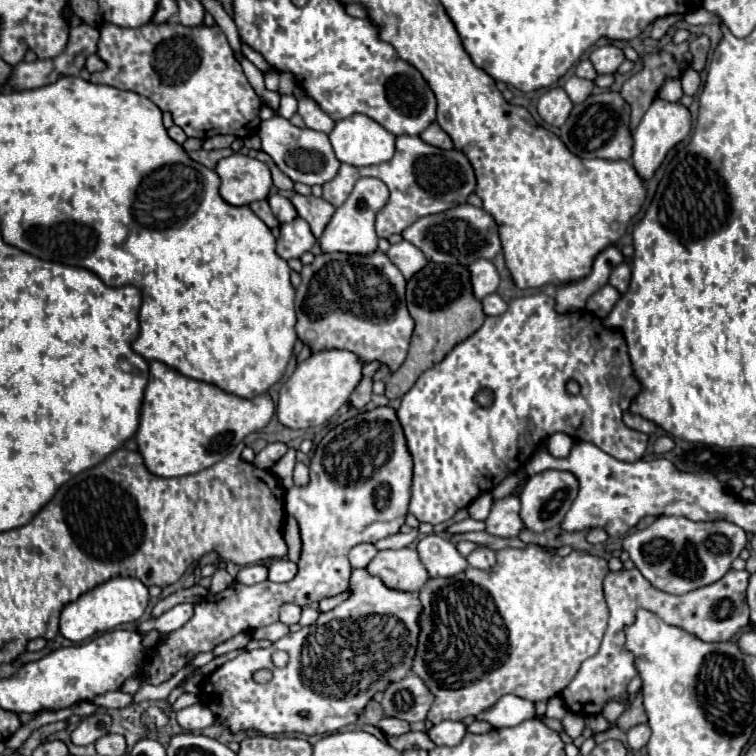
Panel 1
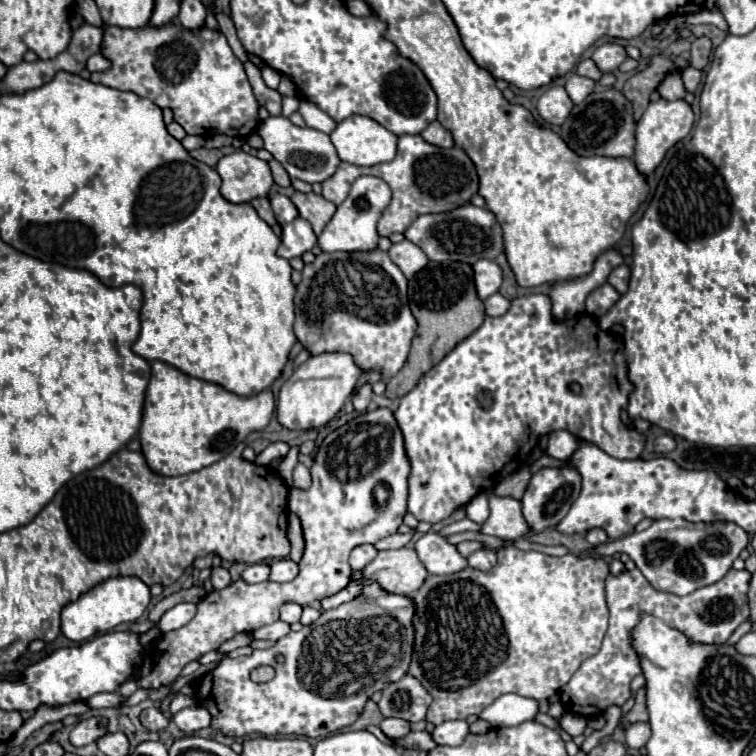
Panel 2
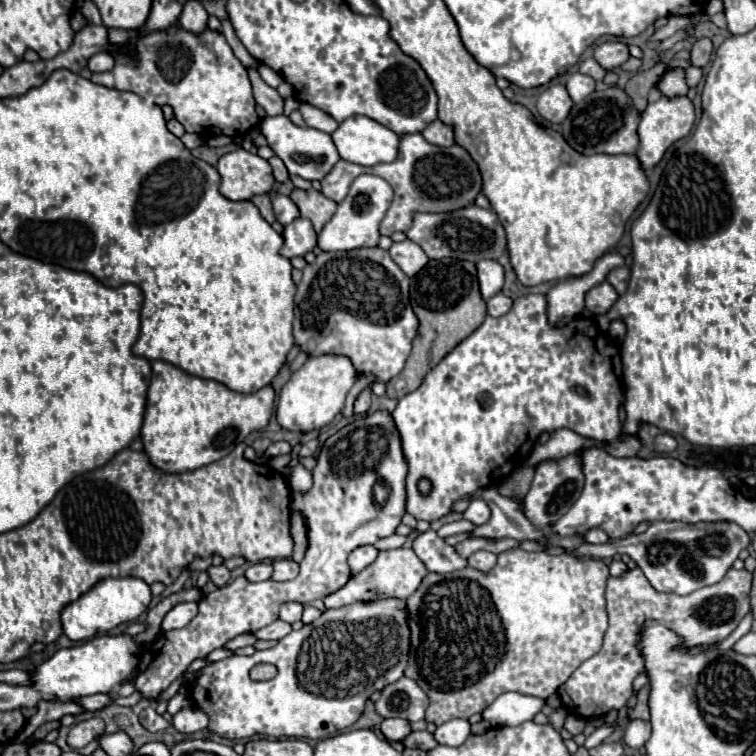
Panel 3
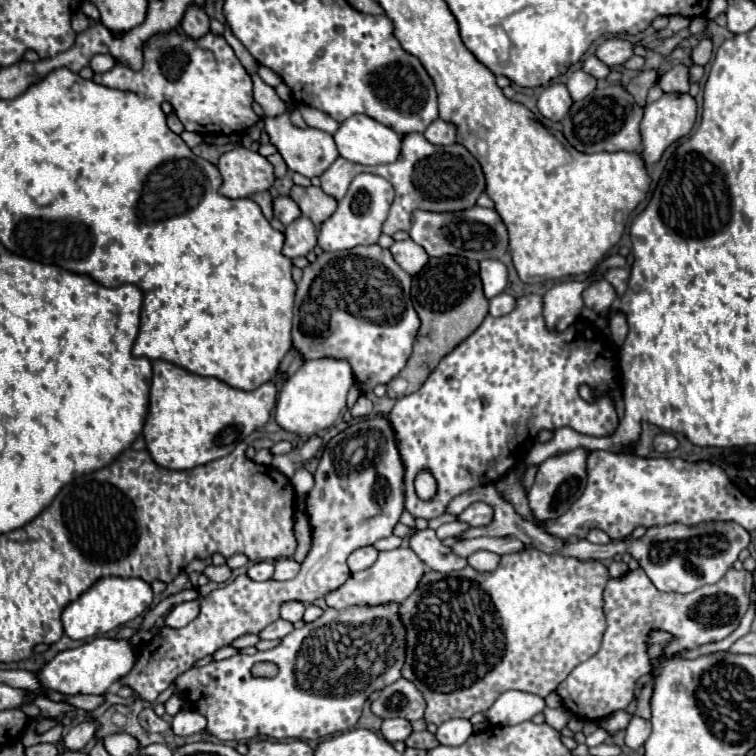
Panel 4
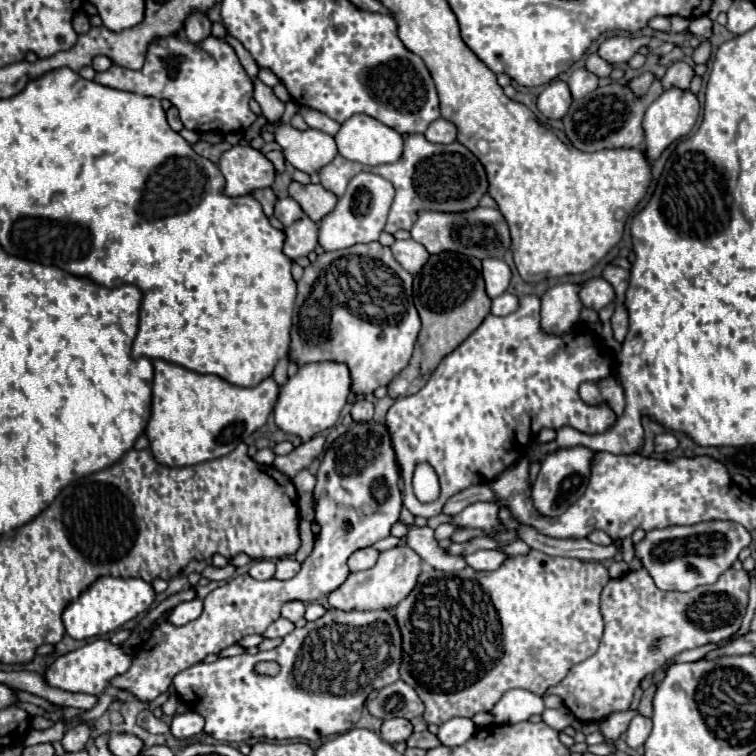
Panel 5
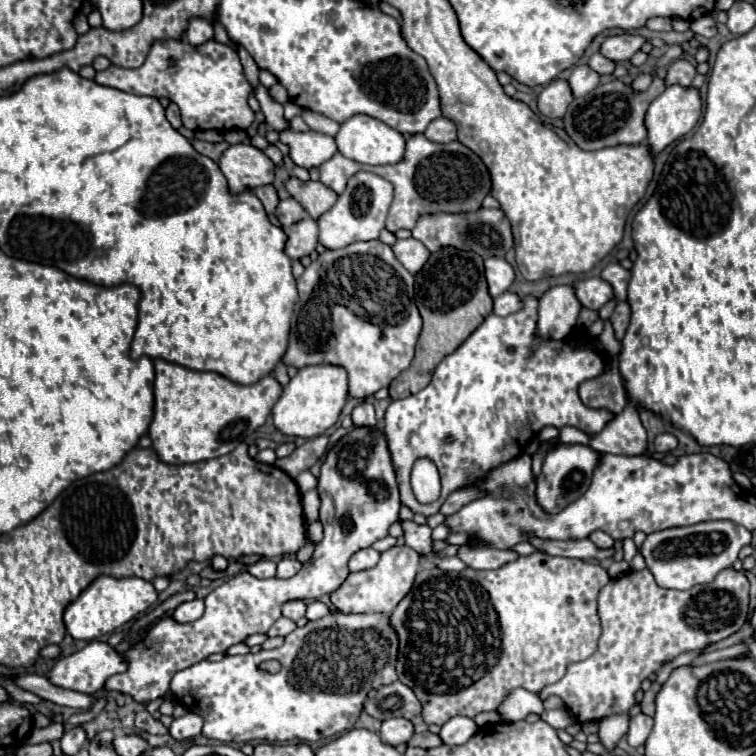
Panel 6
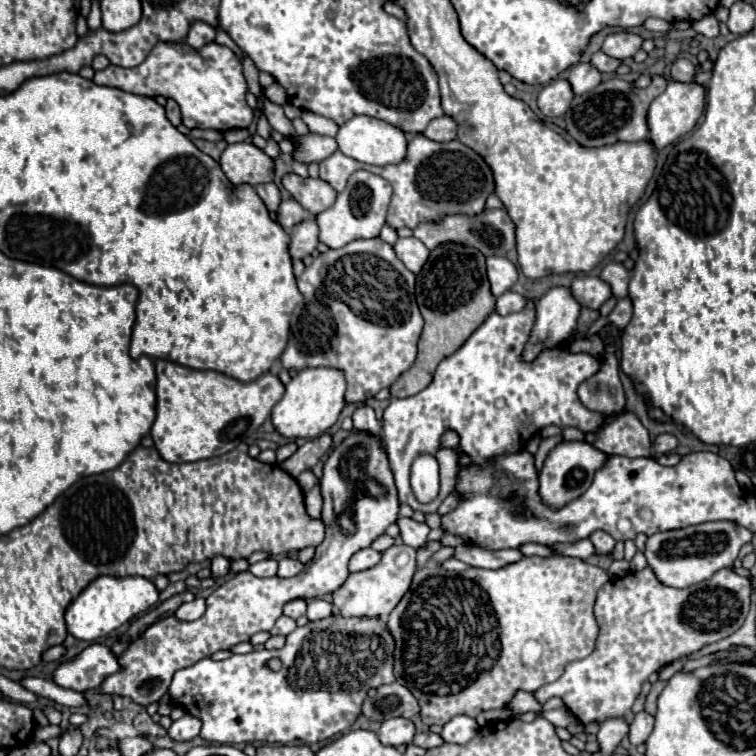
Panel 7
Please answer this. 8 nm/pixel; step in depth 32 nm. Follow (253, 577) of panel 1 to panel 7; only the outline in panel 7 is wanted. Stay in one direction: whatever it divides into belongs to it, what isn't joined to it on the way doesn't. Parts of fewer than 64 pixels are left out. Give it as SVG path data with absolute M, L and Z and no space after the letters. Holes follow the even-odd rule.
M266 558L266 560L262 560L262 562L252 564L248 570L250 570L254 576L258 576L258 578L266 578L266 576L276 576L276 568L278 568L276 560Z

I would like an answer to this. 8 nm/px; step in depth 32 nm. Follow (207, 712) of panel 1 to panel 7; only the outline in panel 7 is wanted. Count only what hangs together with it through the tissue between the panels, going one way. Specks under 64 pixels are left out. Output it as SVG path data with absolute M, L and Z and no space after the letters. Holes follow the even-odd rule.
M184 714L182 718L174 720L170 730L167 731L170 734L172 740L192 740L200 734L200 728L202 728L202 720L192 716L192 714Z

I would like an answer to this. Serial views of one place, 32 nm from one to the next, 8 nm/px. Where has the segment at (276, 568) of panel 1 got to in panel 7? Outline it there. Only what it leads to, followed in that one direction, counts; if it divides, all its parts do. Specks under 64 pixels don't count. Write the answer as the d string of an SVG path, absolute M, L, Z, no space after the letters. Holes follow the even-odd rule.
M284 556L284 558L278 560L278 576L280 576L280 578L292 578L292 576L296 576L302 568L304 568L304 564L302 564L298 558Z

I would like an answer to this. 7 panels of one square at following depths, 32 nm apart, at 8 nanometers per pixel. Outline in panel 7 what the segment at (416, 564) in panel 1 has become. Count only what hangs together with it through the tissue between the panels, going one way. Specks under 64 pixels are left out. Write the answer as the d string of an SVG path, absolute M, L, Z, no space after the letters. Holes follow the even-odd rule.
M406 544L390 546L382 552L382 560L368 570L350 574L348 580L332 594L332 604L338 608L342 616L382 616L386 618L402 596L408 592L412 584L412 576L416 572L416 550L408 548Z

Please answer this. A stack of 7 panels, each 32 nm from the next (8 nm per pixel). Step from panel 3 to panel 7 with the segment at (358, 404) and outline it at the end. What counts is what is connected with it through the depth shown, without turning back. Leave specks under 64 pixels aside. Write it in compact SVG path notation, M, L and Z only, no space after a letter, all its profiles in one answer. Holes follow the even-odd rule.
M360 404L354 410L352 420L354 420L356 430L366 430L366 432L372 432L372 434L380 434L380 422L376 420L374 408L370 404Z

